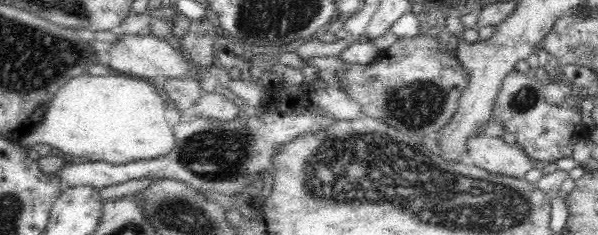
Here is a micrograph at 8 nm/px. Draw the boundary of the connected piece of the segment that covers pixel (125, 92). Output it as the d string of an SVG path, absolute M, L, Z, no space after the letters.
M107 75L73 77L63 85L55 97L48 101L41 123L19 139L25 148L61 149L73 157L83 157L89 162L105 161L113 165L137 160L150 160L169 153L175 145L173 128L165 120L165 102L157 94L150 81L129 75Z

